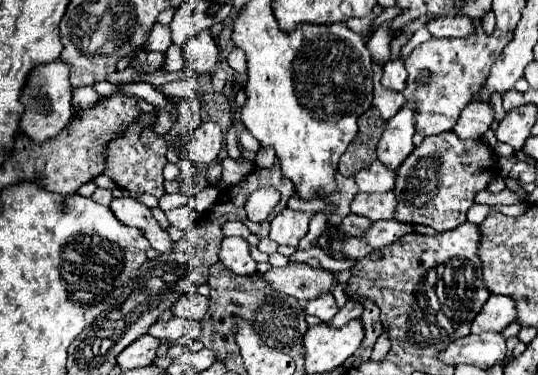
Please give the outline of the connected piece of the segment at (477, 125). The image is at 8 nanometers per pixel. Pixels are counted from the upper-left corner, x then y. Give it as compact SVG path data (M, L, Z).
M471 101L469 107L465 107L465 111L461 111L461 117L459 117L457 125L453 127L453 131L461 139L479 139L479 137L483 137L485 131L489 131L493 119L495 119L495 111L493 111L491 103Z

